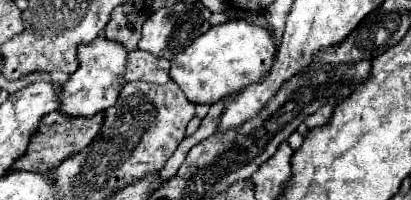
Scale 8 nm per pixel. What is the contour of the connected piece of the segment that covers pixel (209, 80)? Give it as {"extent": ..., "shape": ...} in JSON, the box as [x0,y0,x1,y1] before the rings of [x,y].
{"extent":[170,19,274,105],"shape":[[[242,19],[210,27],[170,61],[170,79],[184,91],[188,101],[212,105],[240,89],[264,79],[274,63],[274,35]]]}

